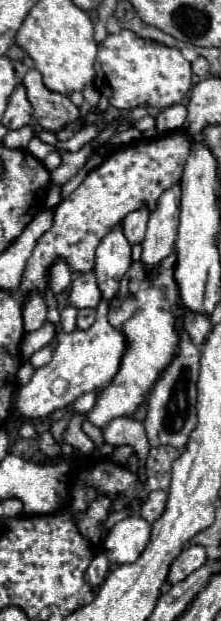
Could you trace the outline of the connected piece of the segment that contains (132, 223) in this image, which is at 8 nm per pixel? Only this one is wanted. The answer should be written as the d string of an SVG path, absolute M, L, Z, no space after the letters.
M146 206L130 212L122 226L124 226L124 234L126 238L130 240L130 244L138 244L144 240L144 234L146 234L146 222L148 222L148 216L150 216L150 210Z

